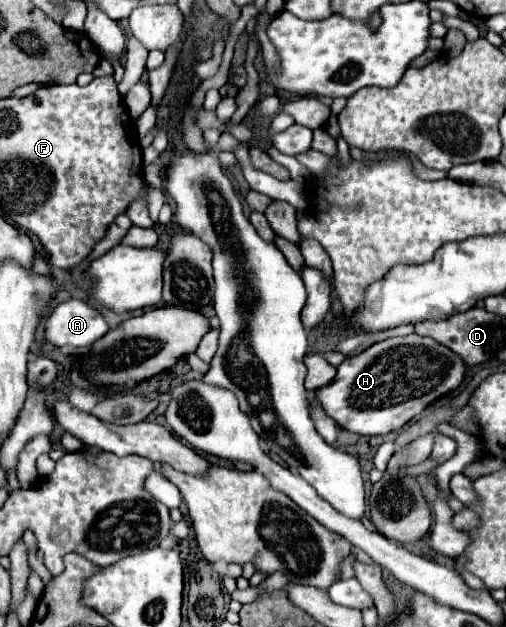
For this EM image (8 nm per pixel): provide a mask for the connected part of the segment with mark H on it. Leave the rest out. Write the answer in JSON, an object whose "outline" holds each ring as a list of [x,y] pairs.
{"outline":[[[418,334],[388,338],[356,356],[348,356],[338,366],[334,380],[316,390],[316,402],[338,428],[360,436],[388,434],[402,428],[434,400],[456,390],[464,372],[464,362],[432,338],[420,338]]]}

